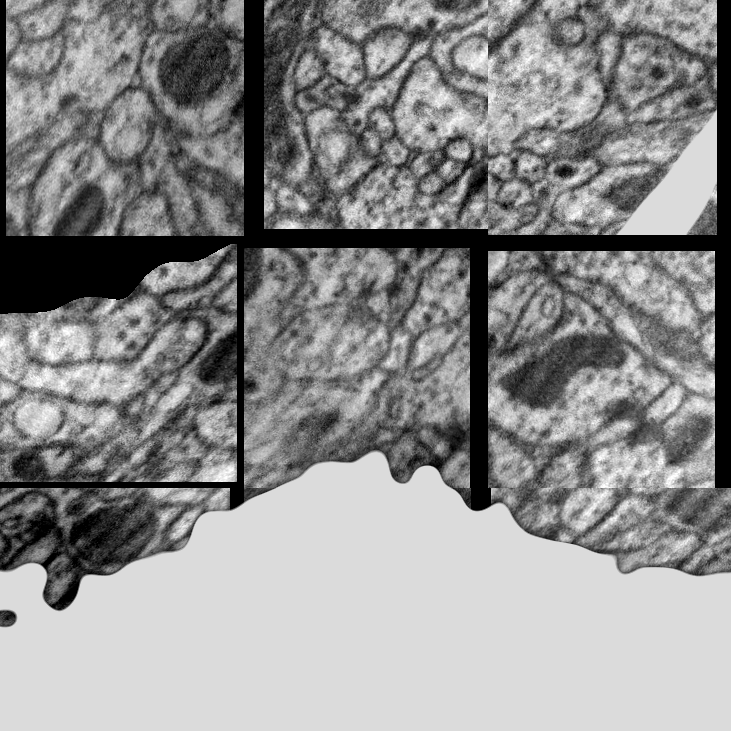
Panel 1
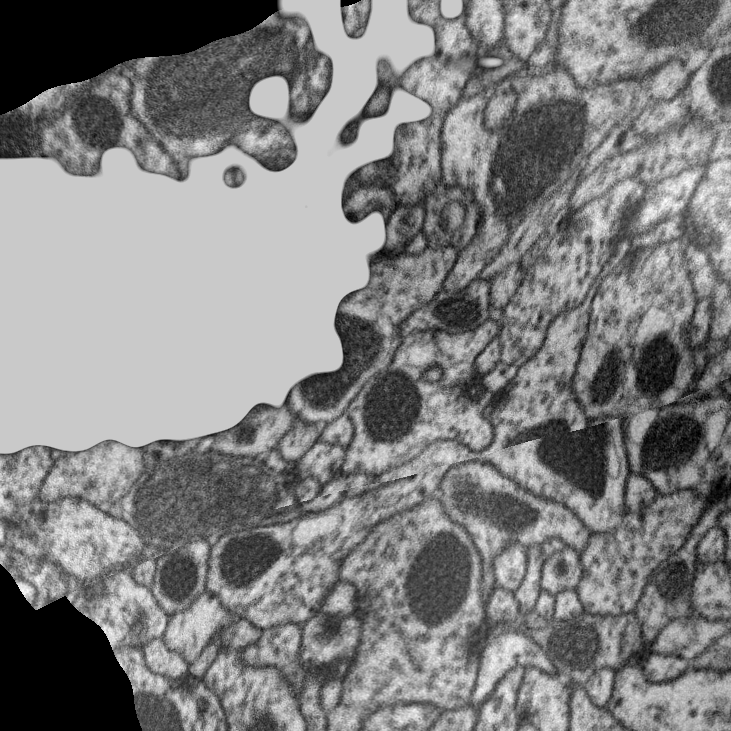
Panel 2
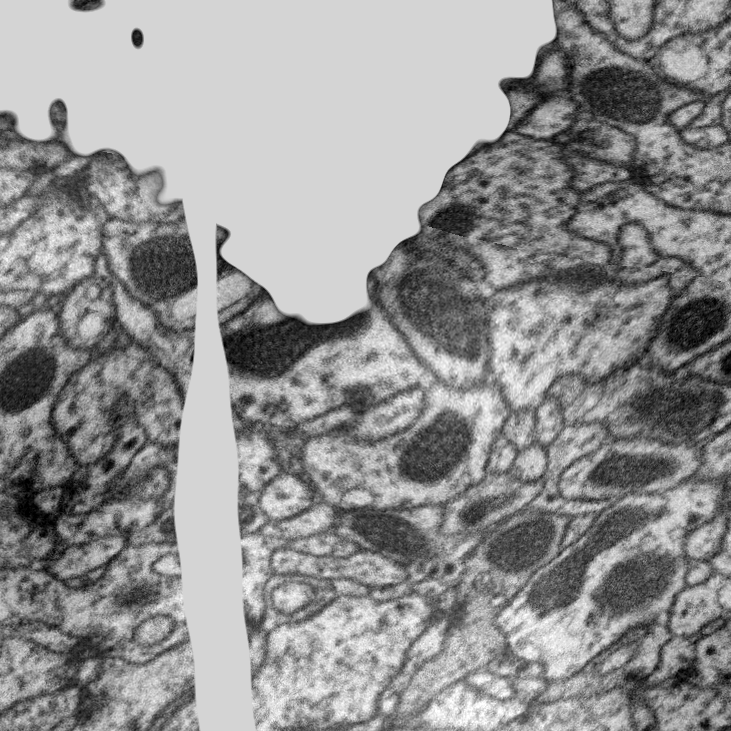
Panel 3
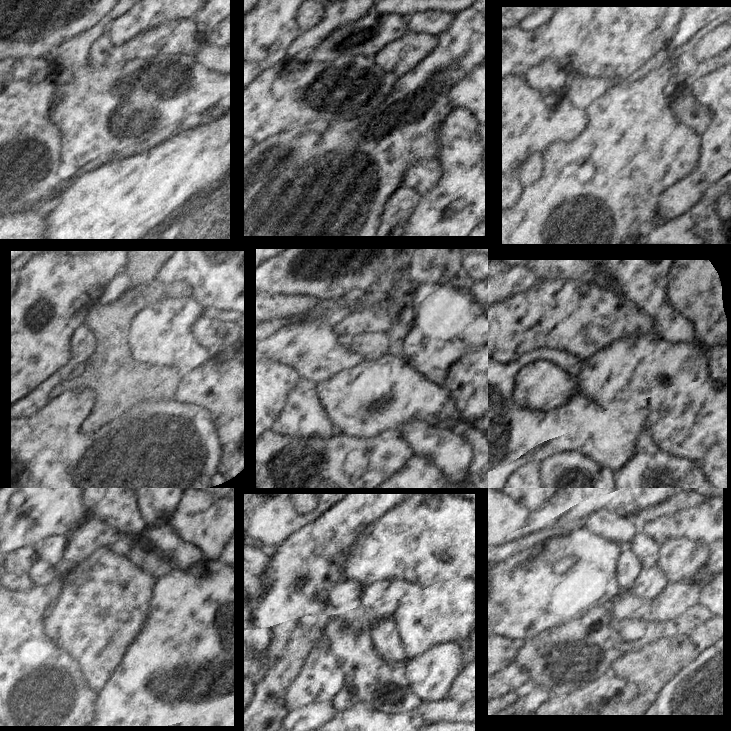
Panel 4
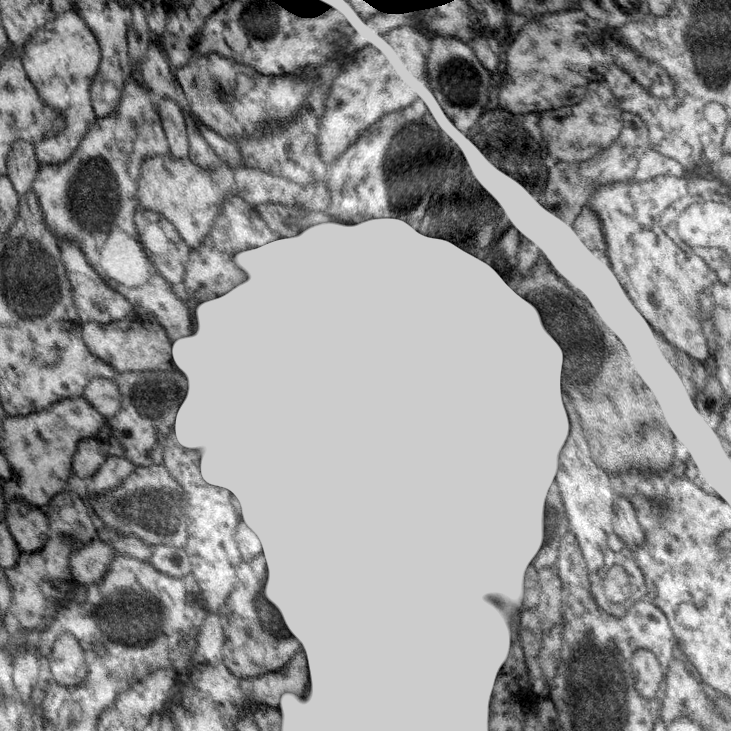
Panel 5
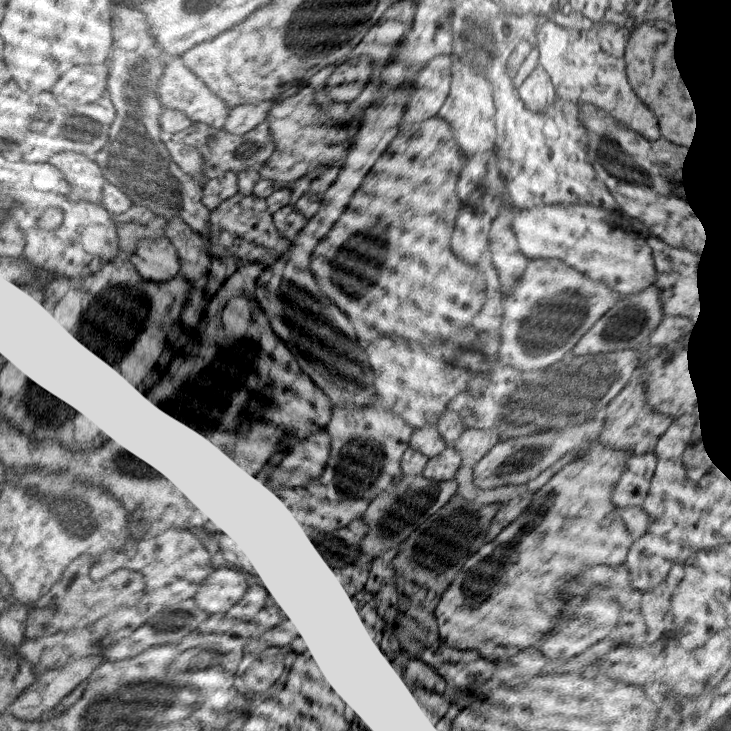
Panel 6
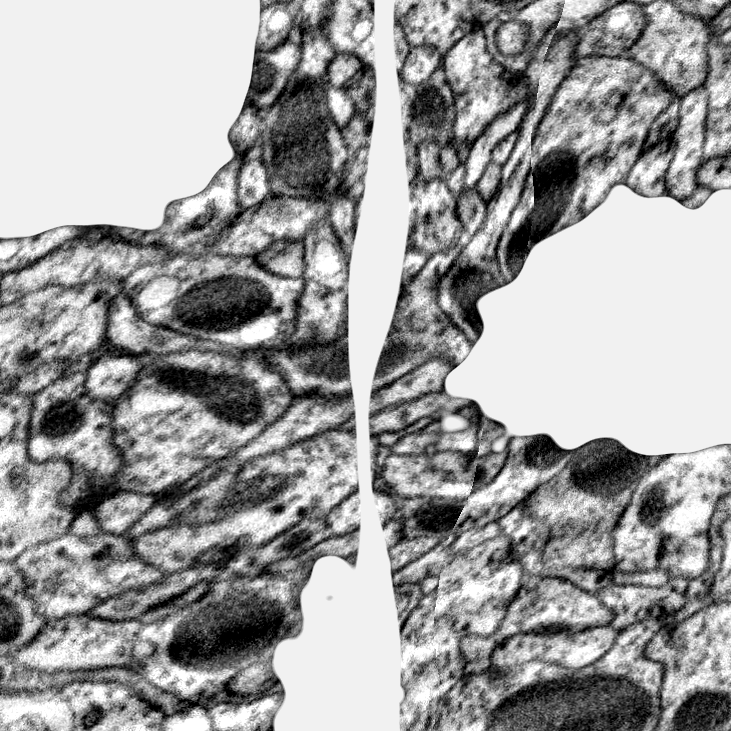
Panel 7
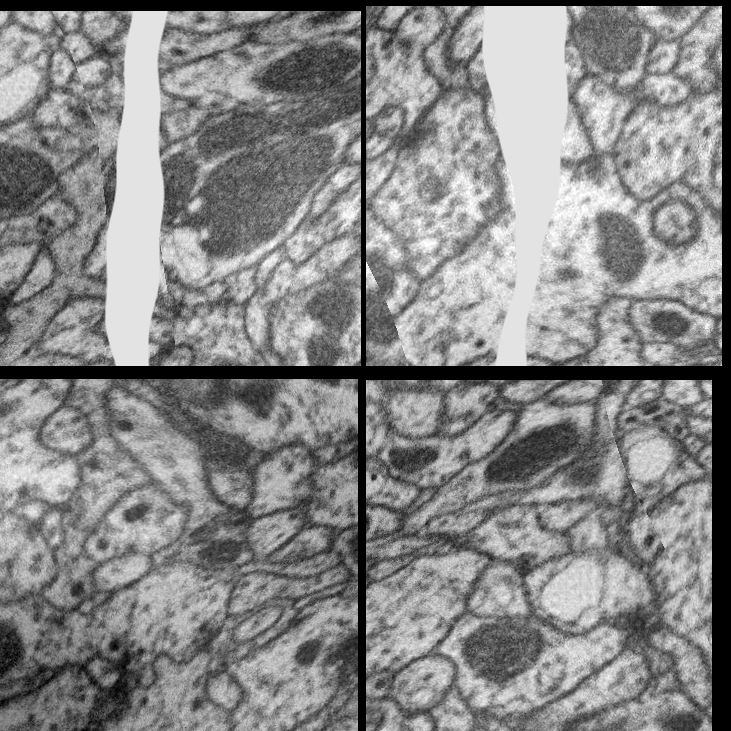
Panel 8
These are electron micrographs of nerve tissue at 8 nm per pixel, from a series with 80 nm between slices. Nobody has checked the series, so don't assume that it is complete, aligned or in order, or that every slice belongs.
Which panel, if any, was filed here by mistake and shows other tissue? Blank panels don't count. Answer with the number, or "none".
none

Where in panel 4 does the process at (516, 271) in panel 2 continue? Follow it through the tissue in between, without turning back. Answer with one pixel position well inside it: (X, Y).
(431, 675)

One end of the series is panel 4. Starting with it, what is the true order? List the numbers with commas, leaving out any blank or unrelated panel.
4, 8, 1, 3, 6, 7, 5, 2

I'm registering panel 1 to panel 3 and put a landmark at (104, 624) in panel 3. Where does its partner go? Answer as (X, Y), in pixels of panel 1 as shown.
(449, 418)

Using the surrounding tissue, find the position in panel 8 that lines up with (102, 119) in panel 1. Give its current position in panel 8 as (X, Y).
(392, 682)

